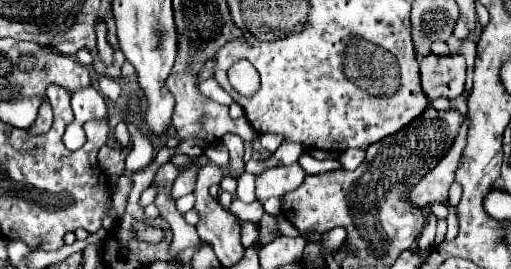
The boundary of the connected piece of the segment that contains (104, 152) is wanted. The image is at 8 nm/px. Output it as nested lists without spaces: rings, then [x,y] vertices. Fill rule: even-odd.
[[[103,145],[99,151],[99,167],[103,169],[103,173],[121,175],[123,167],[125,167],[125,159],[131,153],[131,149],[133,149],[133,145],[127,145],[123,149],[111,149],[111,147]]]

